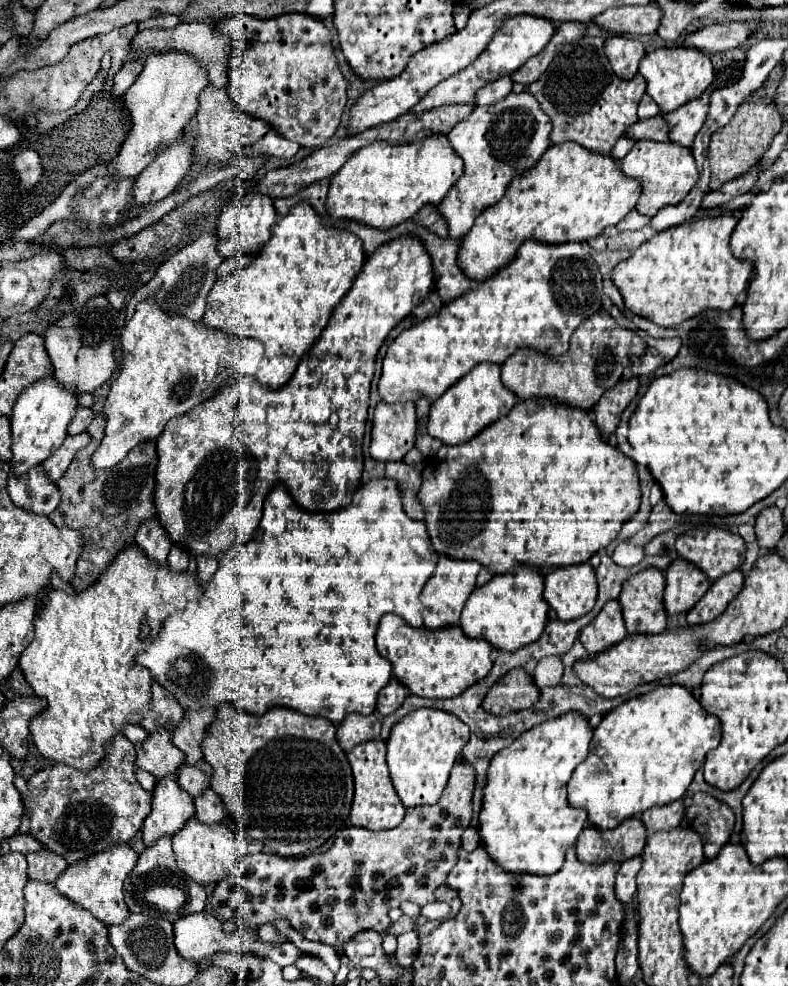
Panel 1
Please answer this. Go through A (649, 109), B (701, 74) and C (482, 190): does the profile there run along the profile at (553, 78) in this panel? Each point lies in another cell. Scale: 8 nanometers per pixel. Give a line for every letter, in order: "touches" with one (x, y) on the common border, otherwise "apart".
A: touches (638, 105)
B: touches (644, 80)
C: touches (544, 112)

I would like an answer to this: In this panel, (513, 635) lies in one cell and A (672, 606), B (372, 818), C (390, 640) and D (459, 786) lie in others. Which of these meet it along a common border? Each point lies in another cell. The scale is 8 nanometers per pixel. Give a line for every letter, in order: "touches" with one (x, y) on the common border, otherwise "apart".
A: apart
B: apart
C: touches (475, 637)
D: apart

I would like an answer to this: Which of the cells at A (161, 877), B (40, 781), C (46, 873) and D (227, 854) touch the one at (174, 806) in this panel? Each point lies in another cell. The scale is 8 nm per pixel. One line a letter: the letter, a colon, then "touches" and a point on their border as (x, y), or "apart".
A: touches (159, 838)
B: touches (149, 812)
C: apart
D: touches (183, 826)

